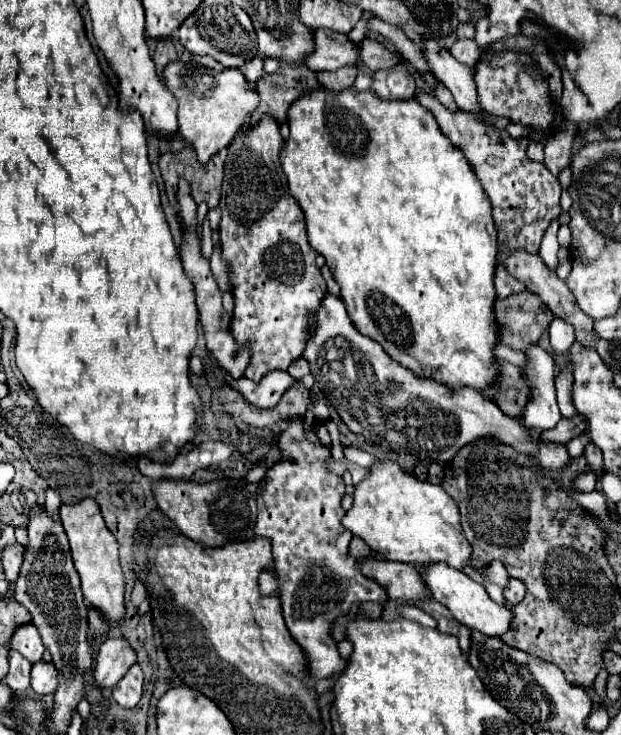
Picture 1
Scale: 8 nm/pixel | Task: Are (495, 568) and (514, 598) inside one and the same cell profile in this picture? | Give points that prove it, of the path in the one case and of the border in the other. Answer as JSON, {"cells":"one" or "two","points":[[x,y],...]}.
{"cells":"two","points":[[504,588],[507,586],[509,579],[512,578]]}

